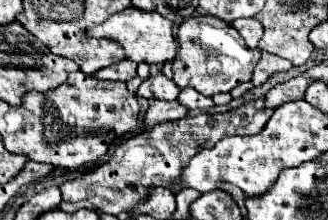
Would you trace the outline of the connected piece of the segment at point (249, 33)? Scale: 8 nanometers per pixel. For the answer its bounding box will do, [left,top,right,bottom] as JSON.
[231,19,265,47]

